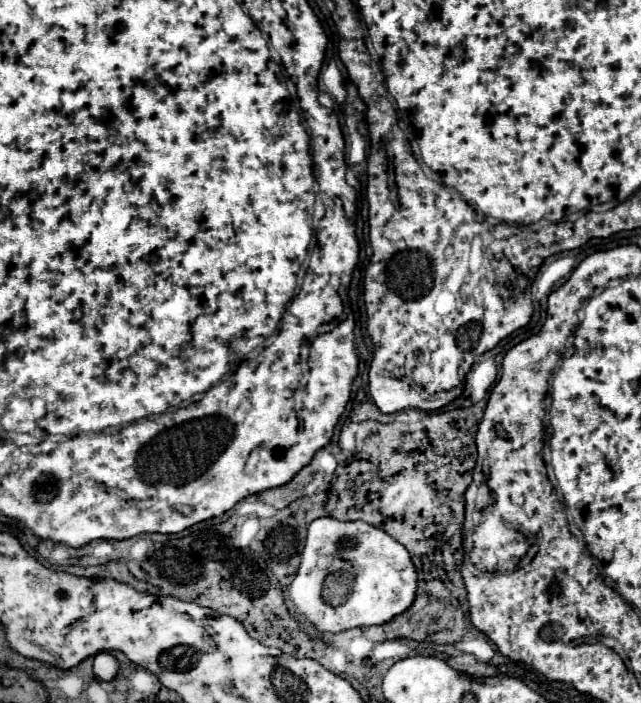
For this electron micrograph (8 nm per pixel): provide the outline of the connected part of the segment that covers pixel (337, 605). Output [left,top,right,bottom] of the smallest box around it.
[290,517,418,633]

